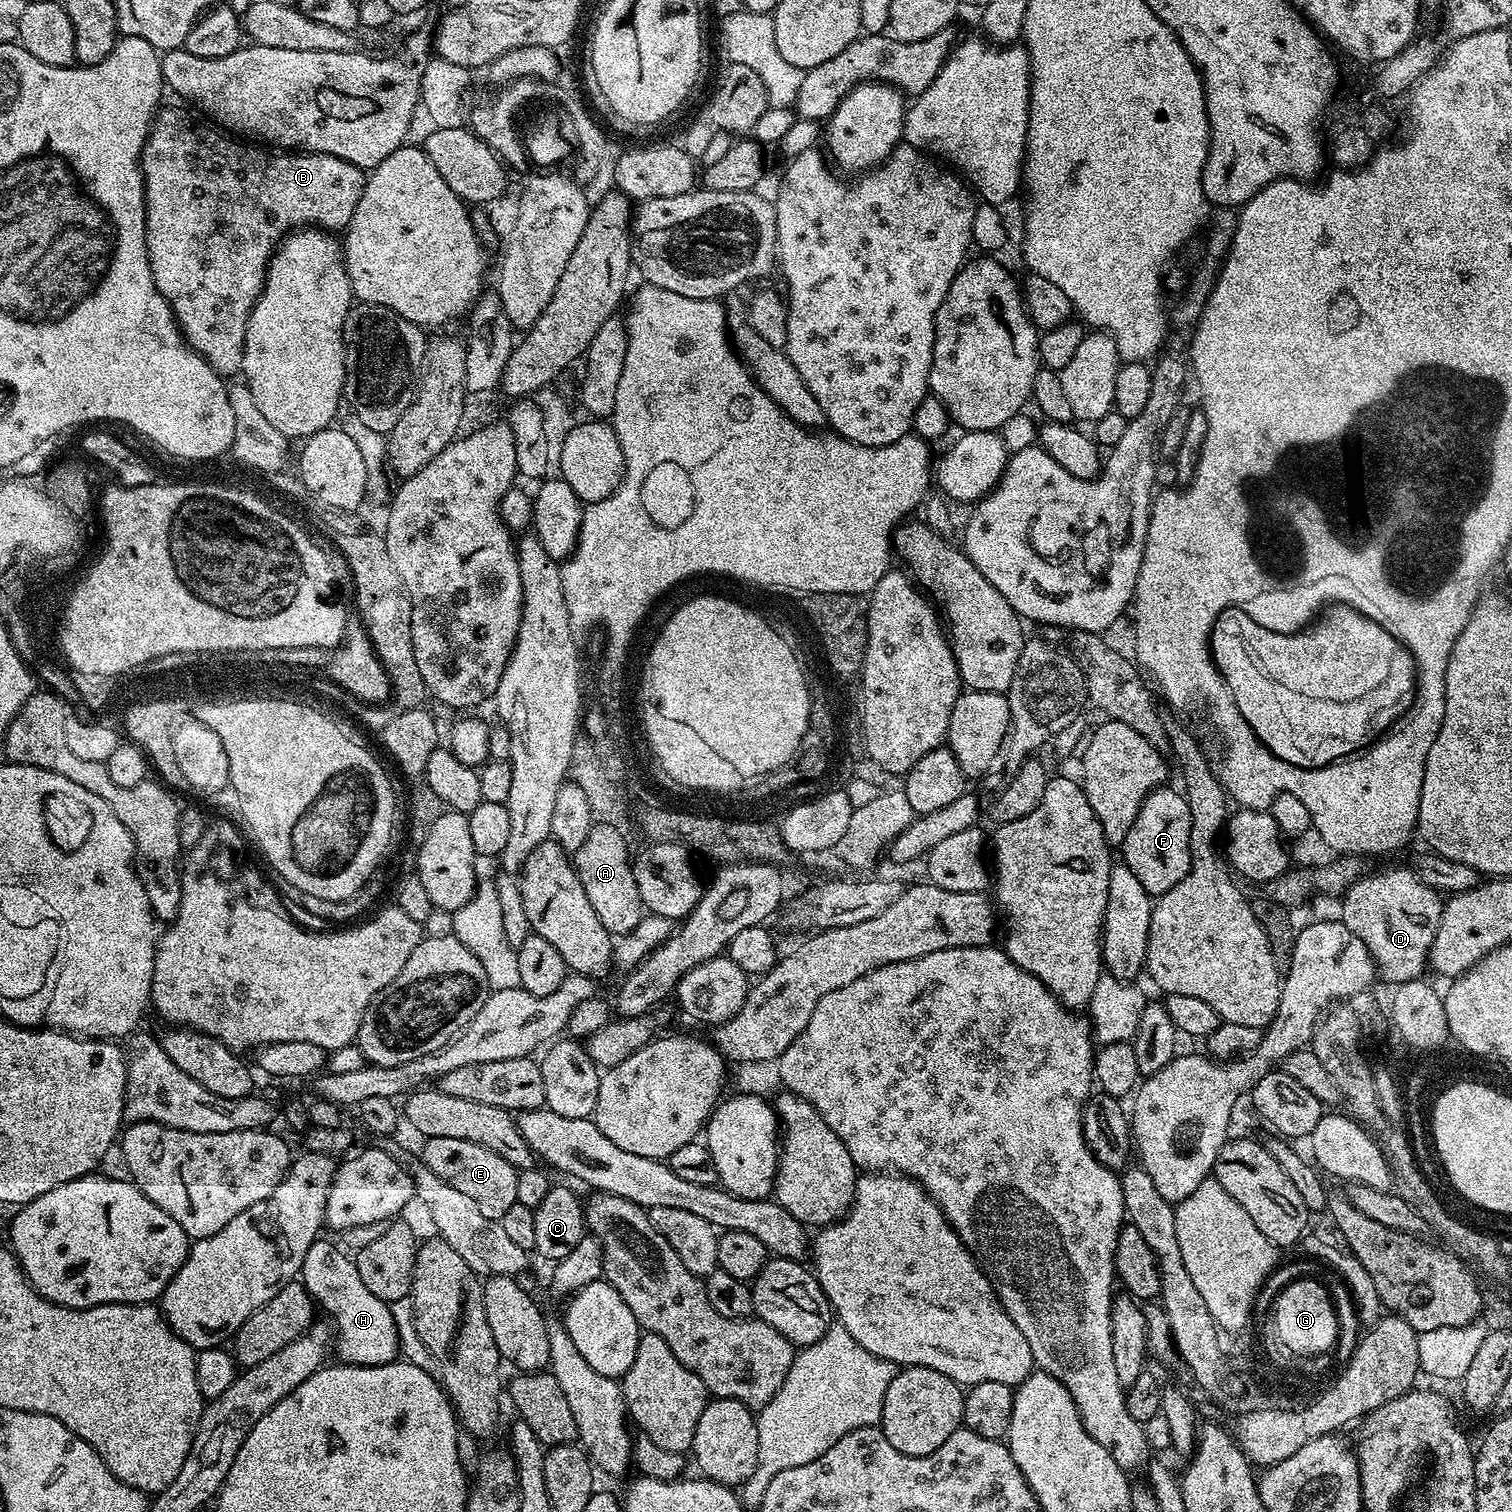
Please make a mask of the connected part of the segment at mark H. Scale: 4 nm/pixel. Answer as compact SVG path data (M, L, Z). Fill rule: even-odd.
M316 1239L307 1250L299 1277L317 1305L323 1311L334 1314L334 1352L339 1356L337 1359L341 1363L367 1368L393 1363L401 1343L389 1303L376 1298L363 1285L353 1257L335 1241L332 1243L324 1239Z

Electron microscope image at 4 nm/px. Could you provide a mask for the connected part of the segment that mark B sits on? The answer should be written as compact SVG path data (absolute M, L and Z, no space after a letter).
M167 106L161 107L153 119L148 141L144 144L143 152L140 153L140 168L144 171L146 250L156 288L162 294L162 298L166 298L166 302L172 307L172 312L176 315L176 322L180 326L180 333L184 335L188 347L195 350L218 375L231 378L235 372L237 375L244 367L244 339L246 338L248 316L252 312L252 307L256 305L257 298L260 297L260 291L264 289L264 279L268 273L272 253L279 248L280 242L285 236L293 230L300 230L305 226L319 228L333 234L343 233L347 229L350 218L354 218L358 198L362 198L362 190L366 186L368 177L365 169L354 166L342 158L334 158L330 154L303 150L269 150L267 147L257 146L252 142L239 144L236 141L239 139L233 138L207 123L204 124L195 124L186 113L179 112L176 108L167 108Z

